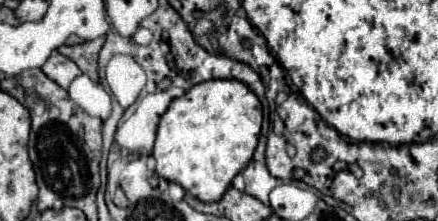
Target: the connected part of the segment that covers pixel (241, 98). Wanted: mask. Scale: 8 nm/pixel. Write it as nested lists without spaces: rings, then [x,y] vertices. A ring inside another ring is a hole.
[[[211,79],[193,85],[185,95],[171,101],[169,109],[161,115],[153,157],[157,161],[157,175],[167,181],[179,183],[185,191],[205,203],[221,199],[229,189],[233,177],[251,161],[261,131],[263,113],[257,95],[237,79]]]

